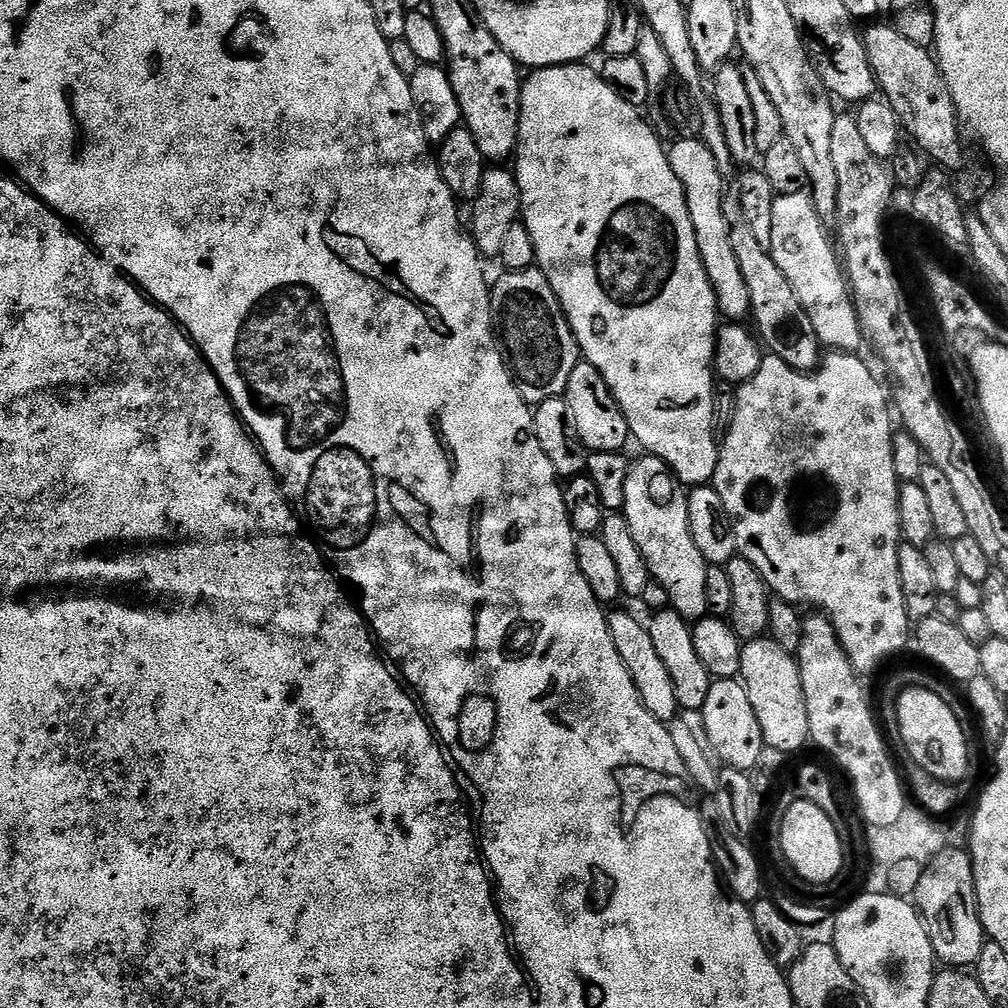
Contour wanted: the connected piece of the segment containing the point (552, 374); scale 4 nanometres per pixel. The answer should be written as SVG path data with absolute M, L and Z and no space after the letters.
M539 267L521 272L505 271L503 275L490 288L492 323L520 396L532 406L555 396L563 397L570 373L582 360L580 344L572 333L564 308Z

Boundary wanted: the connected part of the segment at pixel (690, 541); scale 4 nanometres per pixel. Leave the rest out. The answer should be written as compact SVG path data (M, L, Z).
M644 454L641 457L637 464L635 461L629 467L622 514L628 520L630 534L634 534L634 542L638 542L638 550L642 550L642 558L646 558L651 579L657 584L666 586L671 611L677 612L682 619L689 622L703 620L708 615L706 574L710 566L702 558L698 546L694 546L694 538L690 534L688 492L665 460L660 460L651 454Z

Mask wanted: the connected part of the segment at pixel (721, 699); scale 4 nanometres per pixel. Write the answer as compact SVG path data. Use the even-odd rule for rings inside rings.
M713 679L710 694L706 694L706 706L702 710L702 715L706 734L710 734L710 746L714 746L721 761L729 768L751 773L758 758L762 758L762 750L766 745L762 726L758 726L754 706L750 706L750 698L746 694L743 683L739 679Z

